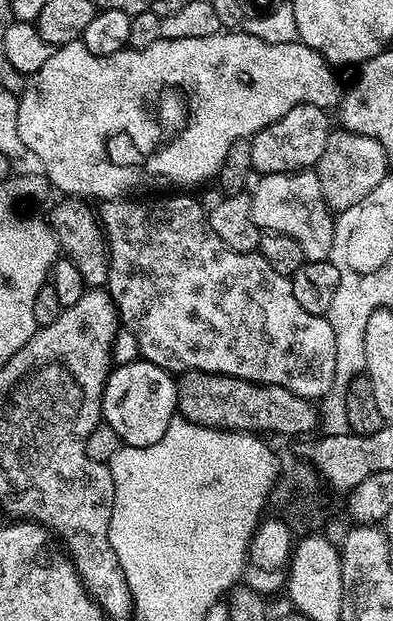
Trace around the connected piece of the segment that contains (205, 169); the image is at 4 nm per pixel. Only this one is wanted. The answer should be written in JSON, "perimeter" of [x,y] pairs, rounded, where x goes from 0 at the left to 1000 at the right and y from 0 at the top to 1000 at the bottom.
{"perimeter":[[[567,48],[545,56],[542,61],[529,64],[415,64],[405,63],[397,68],[389,68],[382,74],[369,74],[364,79],[341,79],[336,76],[318,76],[308,84],[295,87],[275,87],[272,90],[247,90],[234,87],[234,81],[224,81],[224,74],[214,74],[206,68],[191,68],[186,71],[163,71],[148,76],[140,76],[127,85],[122,100],[112,100],[112,106],[102,106],[97,116],[84,118],[81,126],[66,135],[66,143],[59,148],[51,148],[51,159],[46,163],[48,171],[48,216],[51,222],[59,224],[59,232],[66,237],[69,246],[84,248],[92,256],[107,262],[104,275],[112,279],[120,291],[130,298],[137,296],[142,301],[158,308],[158,312],[165,312],[178,319],[232,319],[229,316],[242,316],[242,324],[257,325],[265,322],[288,322],[293,319],[318,317],[323,312],[338,311],[331,309],[338,303],[361,303],[369,296],[445,296],[445,304],[453,306],[483,306],[483,301],[491,296],[504,296],[501,300],[522,298],[527,293],[542,291],[557,274],[562,272],[562,264],[573,258],[573,250],[580,248],[580,238],[590,235],[595,229],[606,224],[628,224],[639,219],[649,219],[662,209],[672,209],[672,203],[682,203],[692,196],[702,196],[702,190],[723,190],[723,184],[733,184],[733,177],[743,177],[758,167],[802,167],[817,174],[832,177],[850,177],[868,169],[870,156],[875,153],[873,137],[860,137],[860,122],[850,116],[852,111],[845,108],[840,98],[827,97],[817,87],[804,81],[794,81],[781,71],[766,68],[751,68],[746,71],[695,71],[692,68],[672,68],[669,64],[651,64],[641,55],[631,55],[623,48]]]}

